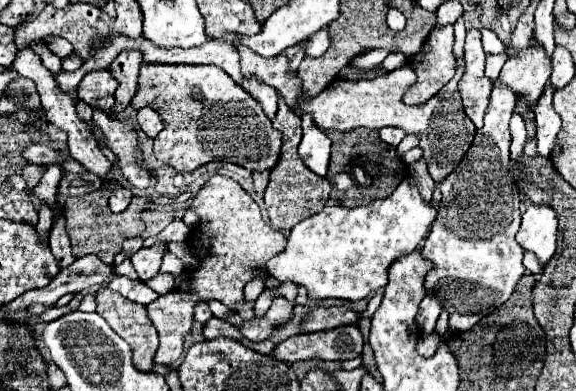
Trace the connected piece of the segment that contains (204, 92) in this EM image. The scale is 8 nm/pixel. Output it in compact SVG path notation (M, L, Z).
M143 63L133 107L153 107L165 127L155 137L155 157L177 171L193 171L209 161L229 161L249 171L271 169L281 149L281 133L271 127L261 105L215 65Z

